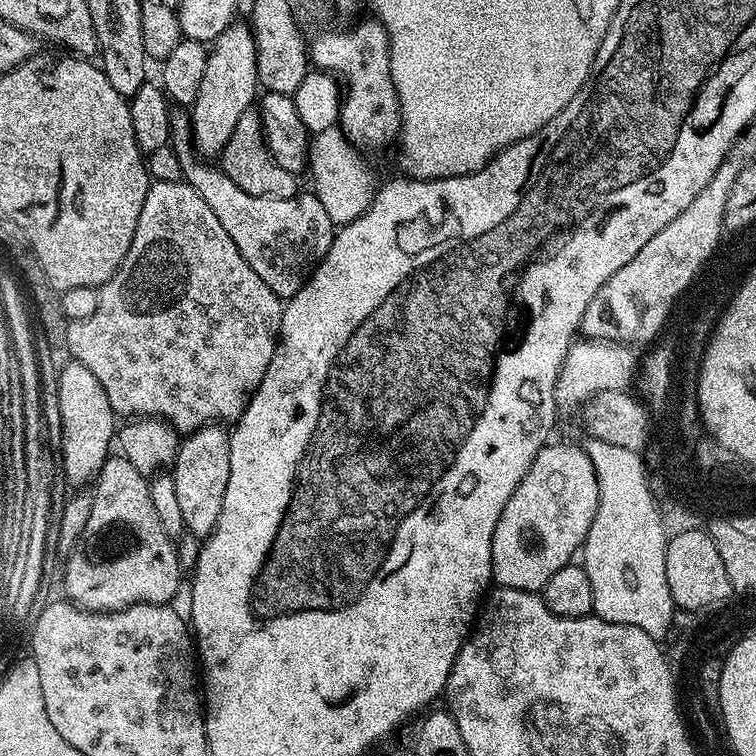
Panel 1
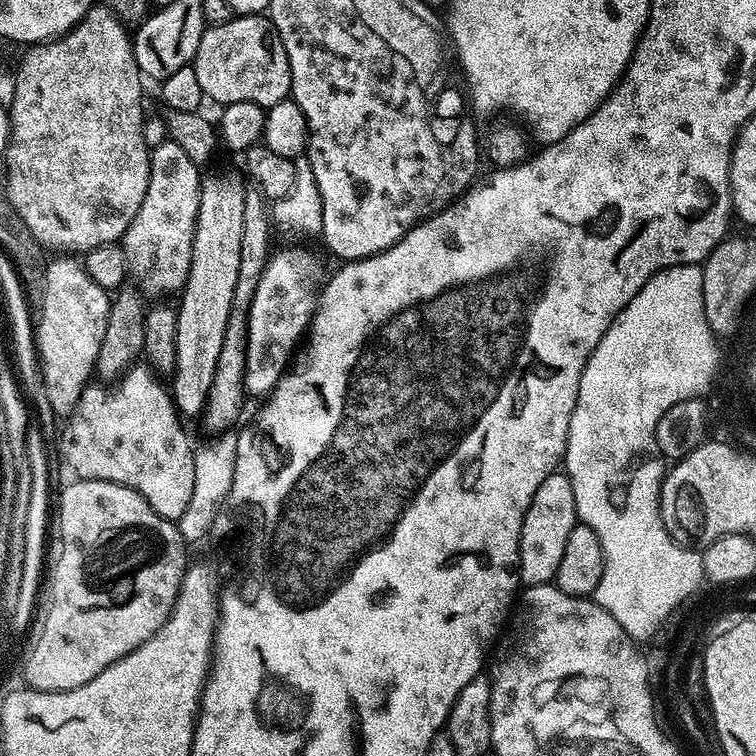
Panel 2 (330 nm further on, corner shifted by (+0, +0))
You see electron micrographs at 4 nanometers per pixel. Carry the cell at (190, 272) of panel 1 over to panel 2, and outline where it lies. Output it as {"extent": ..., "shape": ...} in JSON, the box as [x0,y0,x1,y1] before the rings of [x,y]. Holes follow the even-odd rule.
{"extent":[122,138,201,292],"shape":[[[171,138],[162,146],[151,149],[150,178],[146,186],[146,198],[130,222],[122,237],[122,247],[134,272],[137,272],[156,292],[183,289],[194,246],[194,230],[200,201],[201,169],[190,162],[186,150]]]}

